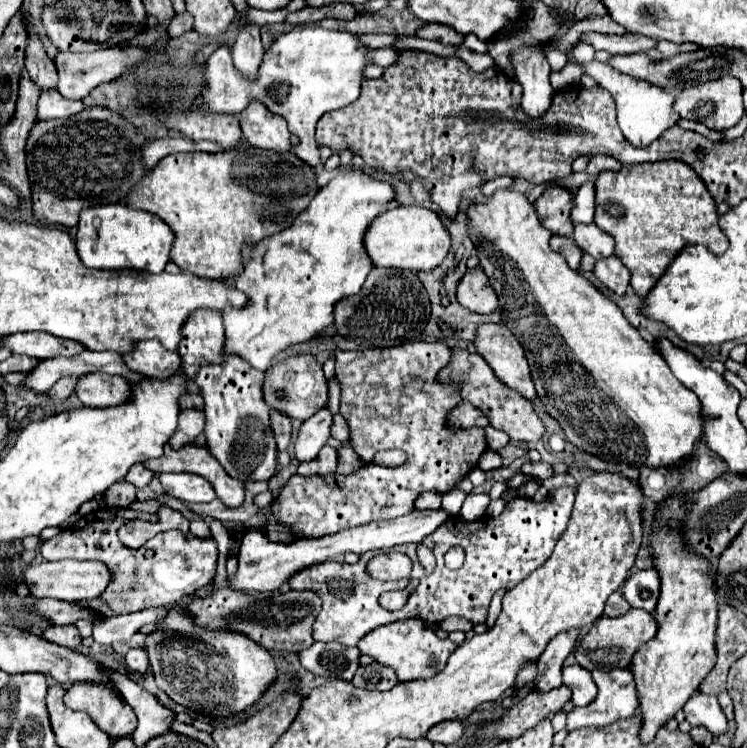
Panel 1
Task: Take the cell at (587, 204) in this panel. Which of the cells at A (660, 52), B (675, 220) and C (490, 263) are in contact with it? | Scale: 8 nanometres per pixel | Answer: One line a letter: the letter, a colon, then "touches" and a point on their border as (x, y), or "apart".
A: apart
B: touches (594, 200)
C: apart

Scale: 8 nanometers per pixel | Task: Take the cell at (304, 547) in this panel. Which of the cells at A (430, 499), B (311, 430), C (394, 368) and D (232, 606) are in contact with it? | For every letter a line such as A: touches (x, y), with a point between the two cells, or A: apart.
A: touches (427, 509)
B: apart
C: touches (356, 525)
D: touches (246, 591)

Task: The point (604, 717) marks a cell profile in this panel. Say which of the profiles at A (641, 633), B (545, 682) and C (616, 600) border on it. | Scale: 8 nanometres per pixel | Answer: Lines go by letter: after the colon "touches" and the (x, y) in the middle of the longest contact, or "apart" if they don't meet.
A: touches (610, 669)
B: apart
C: apart

